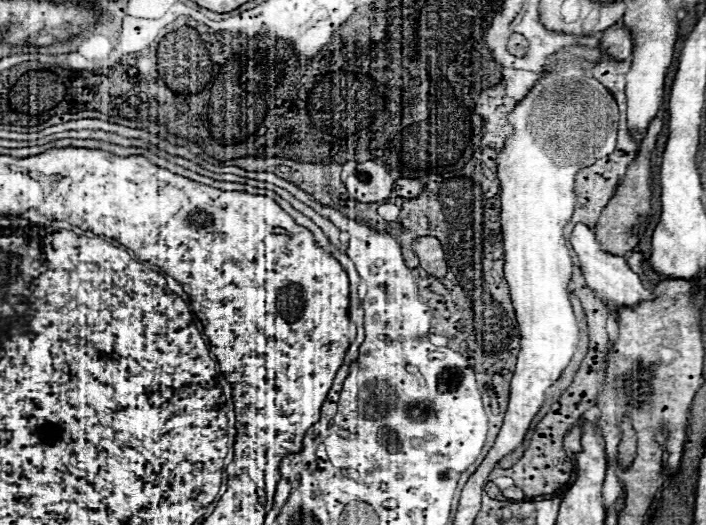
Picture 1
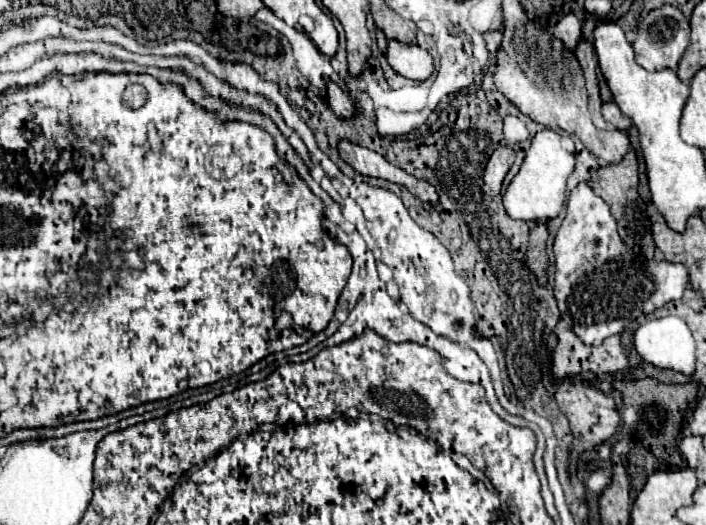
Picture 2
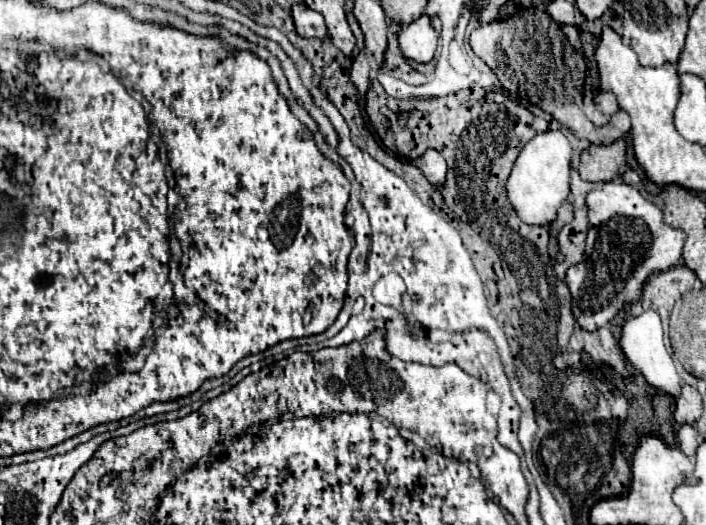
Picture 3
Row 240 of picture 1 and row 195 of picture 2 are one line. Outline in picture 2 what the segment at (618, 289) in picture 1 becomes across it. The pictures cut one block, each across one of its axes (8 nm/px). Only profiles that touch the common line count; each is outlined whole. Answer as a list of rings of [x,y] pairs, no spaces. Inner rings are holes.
[[[580,182],[572,192],[566,218],[554,240],[556,282],[554,296],[564,316],[564,306],[572,318],[572,332],[590,346],[620,334],[632,320],[638,320],[664,304],[682,298],[688,284],[684,264],[644,258],[632,252],[620,238],[610,206]]]

